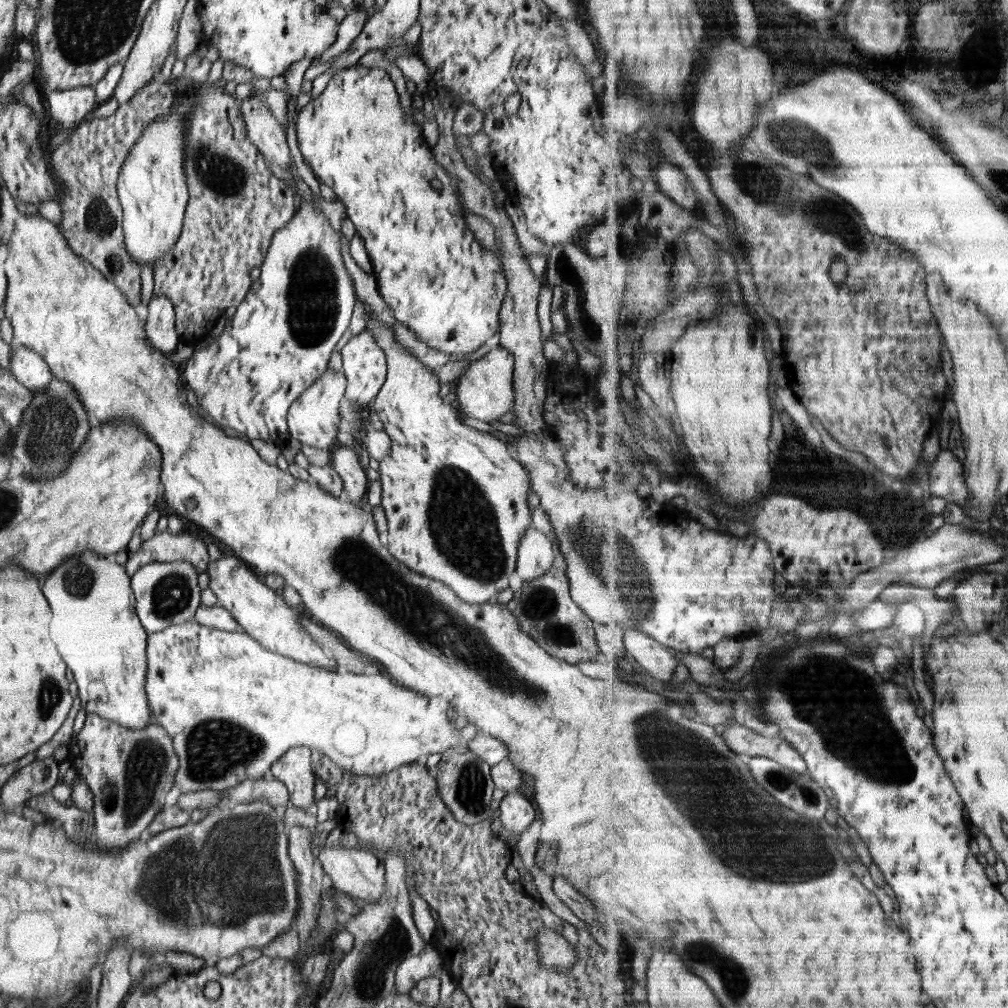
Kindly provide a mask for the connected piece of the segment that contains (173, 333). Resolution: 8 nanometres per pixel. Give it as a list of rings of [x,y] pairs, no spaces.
[[[164,295],[152,297],[148,303],[148,318],[145,324],[147,337],[158,350],[171,355],[181,340],[176,330],[176,316],[172,301]]]

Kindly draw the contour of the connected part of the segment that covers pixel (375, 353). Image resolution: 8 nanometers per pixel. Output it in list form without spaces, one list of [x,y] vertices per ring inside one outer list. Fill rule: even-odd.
[[[364,329],[358,335],[352,335],[340,351],[340,354],[343,362],[342,371],[348,381],[345,398],[358,406],[358,408],[366,411],[376,398],[381,386],[385,383],[387,377],[386,353],[376,344],[374,335]]]

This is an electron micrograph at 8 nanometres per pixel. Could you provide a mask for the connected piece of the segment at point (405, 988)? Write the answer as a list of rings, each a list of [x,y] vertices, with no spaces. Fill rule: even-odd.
[[[428,942],[423,952],[405,958],[399,964],[393,994],[408,994],[419,980],[428,976],[439,976],[442,964],[442,954]]]

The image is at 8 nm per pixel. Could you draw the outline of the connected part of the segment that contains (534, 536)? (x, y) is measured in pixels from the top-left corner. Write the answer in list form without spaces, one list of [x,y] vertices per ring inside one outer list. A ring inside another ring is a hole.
[[[529,526],[520,537],[515,572],[523,581],[534,580],[550,570],[554,562],[554,541]]]

